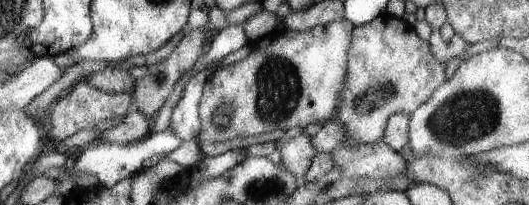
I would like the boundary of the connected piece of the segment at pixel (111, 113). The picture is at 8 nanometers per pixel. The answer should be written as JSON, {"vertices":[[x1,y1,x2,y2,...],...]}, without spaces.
{"vertices":[[82,78,74,82,68,89,68,93,64,97,60,96,56,105,51,105,47,110,46,123,50,126,48,135,56,143,59,143,81,129,95,128,105,119,125,116,131,103,132,96,129,92,105,92,91,86,86,78]]}

